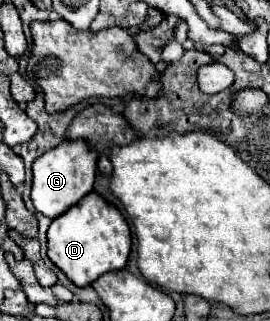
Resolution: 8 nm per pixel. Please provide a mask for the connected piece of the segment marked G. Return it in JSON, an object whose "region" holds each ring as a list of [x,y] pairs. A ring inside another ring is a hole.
{"region":[[[65,139],[49,153],[37,157],[33,163],[33,187],[31,187],[31,199],[35,209],[47,215],[49,219],[59,217],[59,213],[65,213],[93,189],[95,169],[97,169],[97,151],[93,151],[81,139],[77,141]]]}

